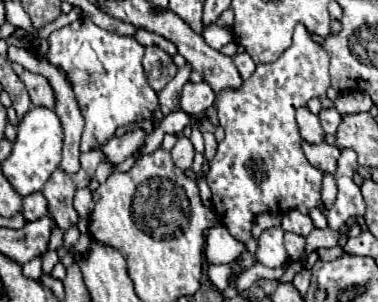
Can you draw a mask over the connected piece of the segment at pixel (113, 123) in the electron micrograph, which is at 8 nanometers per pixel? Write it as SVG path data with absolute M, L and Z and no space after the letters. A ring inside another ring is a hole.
M80 17L74 23L52 31L48 37L48 61L62 67L66 73L86 121L82 151L108 143L118 127L148 119L154 113L158 95L148 85L142 57L144 47L134 37L122 37L100 29L88 17Z

